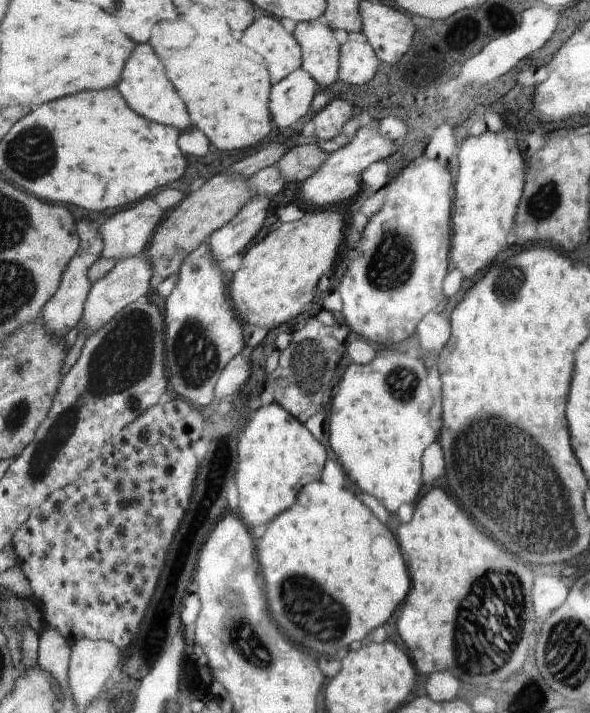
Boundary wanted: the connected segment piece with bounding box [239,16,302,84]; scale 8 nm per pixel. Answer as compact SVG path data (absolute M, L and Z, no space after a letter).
M260 16L243 30L239 40L266 59L272 84L301 66L302 49L298 41L275 17Z

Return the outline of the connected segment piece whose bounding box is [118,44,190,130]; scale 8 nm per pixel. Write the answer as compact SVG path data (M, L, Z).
M136 44L136 48L138 50L130 54L130 62L126 62L126 74L122 74L122 82L118 82L118 90L129 106L138 110L138 114L142 114L144 118L168 124L178 130L186 130L190 126L190 120L184 106L185 102L180 98L170 79L164 76L164 68L158 56L154 54L154 49L150 44Z

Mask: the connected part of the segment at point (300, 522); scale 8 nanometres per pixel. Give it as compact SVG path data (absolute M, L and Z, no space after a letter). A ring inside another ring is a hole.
M312 481L306 483L299 490L295 503L284 513L279 514L276 518L266 526L266 531L256 540L255 549L257 550L257 559L262 566L262 574L264 574L264 584L266 584L266 602L270 608L270 616L274 618L274 622L278 624L278 628L294 642L298 642L300 646L304 646L310 652L318 652L318 654L328 654L328 656L336 655L338 648L344 646L354 646L354 640L360 642L368 632L372 632L374 628L378 628L386 624L392 614L396 612L396 608L402 604L402 600L410 592L411 580L407 570L407 564L402 558L399 542L396 534L392 534L391 530L378 520L377 516L348 488L338 488L338 490L330 490L328 486L324 486L322 481Z

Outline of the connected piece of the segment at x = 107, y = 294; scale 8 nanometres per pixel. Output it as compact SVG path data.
M147 250L139 252L131 257L117 260L117 263L102 277L92 282L92 291L85 301L84 316L82 322L86 324L87 336L95 330L101 329L106 322L112 320L119 312L122 312L129 304L146 299L152 292L150 286L152 267Z

